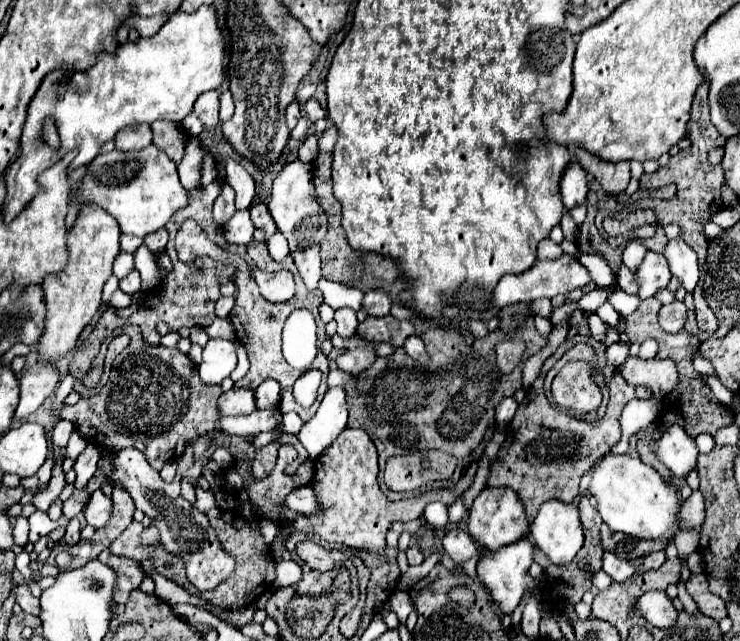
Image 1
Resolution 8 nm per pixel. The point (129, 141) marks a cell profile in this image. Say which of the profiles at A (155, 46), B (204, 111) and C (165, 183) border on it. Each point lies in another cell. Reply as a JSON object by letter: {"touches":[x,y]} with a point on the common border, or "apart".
{"A":{"touches":[129,125]},"B":"apart","C":{"touches":[132,150]}}

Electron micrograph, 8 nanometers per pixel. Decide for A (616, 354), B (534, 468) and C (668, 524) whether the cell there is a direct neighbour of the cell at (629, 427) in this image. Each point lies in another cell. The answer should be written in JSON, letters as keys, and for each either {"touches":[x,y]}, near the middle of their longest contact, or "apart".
{"A":"apart","B":{"touches":[620,415]},"C":{"touches":[619,453]}}

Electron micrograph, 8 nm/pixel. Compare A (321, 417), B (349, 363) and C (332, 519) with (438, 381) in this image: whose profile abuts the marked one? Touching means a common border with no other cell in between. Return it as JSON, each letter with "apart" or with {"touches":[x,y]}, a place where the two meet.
{"A":{"touches":[347,407]},"B":{"touches":[367,368]},"C":{"touches":[370,440]}}

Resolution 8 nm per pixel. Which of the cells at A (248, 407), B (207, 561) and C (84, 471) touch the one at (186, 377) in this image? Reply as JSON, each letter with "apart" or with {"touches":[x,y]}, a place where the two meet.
{"A":{"touches":[216,403]},"B":{"touches":[142,454]},"C":{"touches":[96,446]}}

